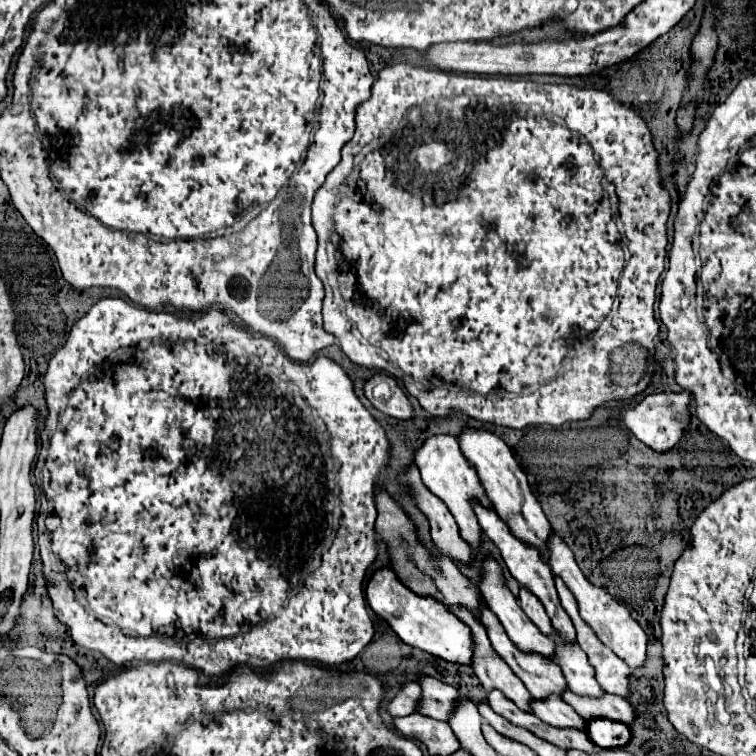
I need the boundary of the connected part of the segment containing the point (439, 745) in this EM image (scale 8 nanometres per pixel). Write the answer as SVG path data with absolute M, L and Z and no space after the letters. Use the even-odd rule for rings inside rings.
M412 713L406 717L394 717L394 727L404 737L422 741L428 747L430 755L450 755L460 749L460 741L446 721L436 721L432 717Z

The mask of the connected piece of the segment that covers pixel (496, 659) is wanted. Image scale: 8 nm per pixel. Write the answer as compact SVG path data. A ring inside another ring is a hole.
M450 605L448 609L462 623L466 623L472 629L472 649L474 649L472 669L474 669L476 677L480 679L480 683L484 685L484 689L486 691L500 689L520 709L530 711L530 707L528 707L528 701L530 701L528 689L524 687L524 683L520 683L520 679L516 679L516 675L504 663L504 659L500 659L500 655L496 655L496 651L492 651L486 629L476 619L476 615L472 615L472 611L468 607L464 607L464 605Z

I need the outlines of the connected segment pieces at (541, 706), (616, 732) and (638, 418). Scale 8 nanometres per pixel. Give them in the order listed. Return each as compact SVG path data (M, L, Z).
M548 695L544 699L532 699L530 707L532 707L532 713L548 725L584 729L584 719L580 719L580 715L576 715L572 711L572 707L568 707L560 699L560 695Z
M598 717L586 721L586 735L598 747L622 747L622 743L628 743L630 731L624 723Z
M682 391L682 393L652 393L652 395L646 395L638 405L624 407L624 409L612 409L612 413L642 443L646 443L654 451L668 451L680 441L680 435L682 435L682 431L684 431L684 427L690 419L688 403L690 403L688 391Z

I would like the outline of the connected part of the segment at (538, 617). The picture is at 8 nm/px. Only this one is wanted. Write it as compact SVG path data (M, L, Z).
M520 587L520 607L522 611L528 615L528 619L540 629L544 631L544 635L550 635L552 633L552 625L550 625L550 619L544 611L544 605L540 603L540 599L536 599L536 595L532 595L532 591L528 591L526 587Z

